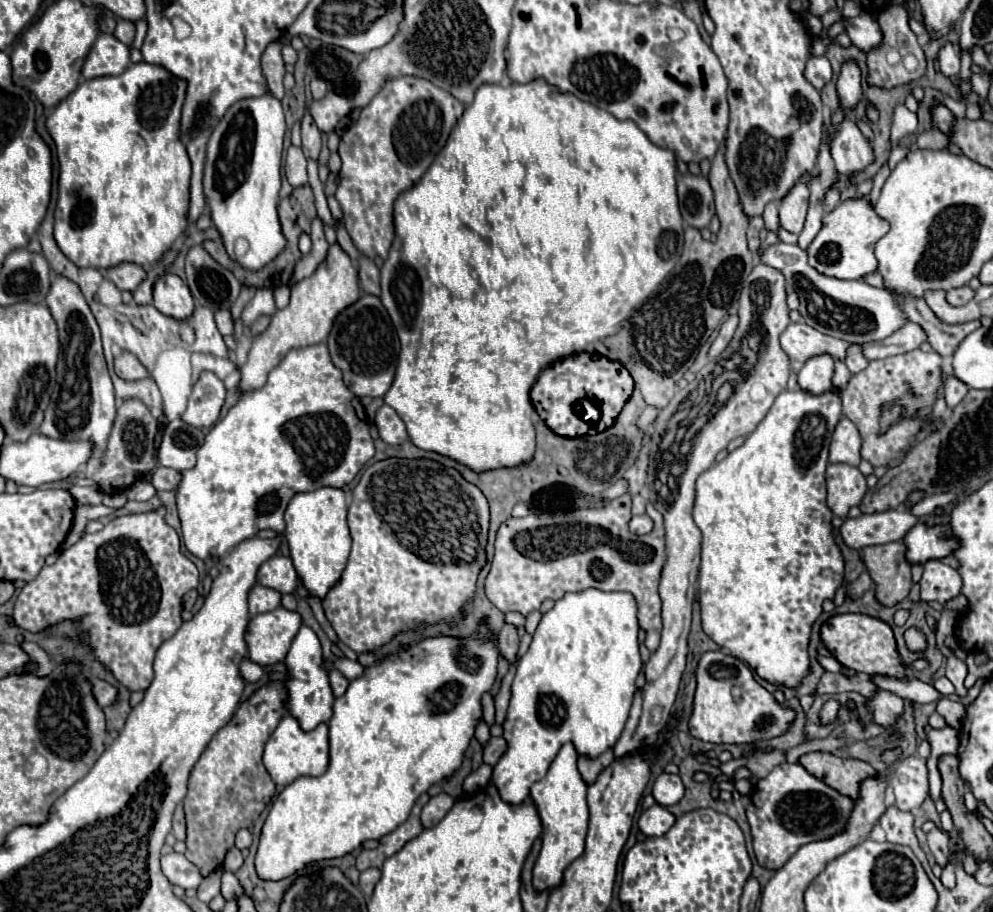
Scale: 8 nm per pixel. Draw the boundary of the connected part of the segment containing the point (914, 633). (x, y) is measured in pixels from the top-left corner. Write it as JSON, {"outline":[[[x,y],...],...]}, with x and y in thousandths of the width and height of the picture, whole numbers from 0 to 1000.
{"outline":[[[913,689],[909,693],[909,700],[911,700],[911,708],[915,715],[923,715],[927,717],[932,711],[934,711],[934,702],[932,702],[932,695],[923,689]]]}

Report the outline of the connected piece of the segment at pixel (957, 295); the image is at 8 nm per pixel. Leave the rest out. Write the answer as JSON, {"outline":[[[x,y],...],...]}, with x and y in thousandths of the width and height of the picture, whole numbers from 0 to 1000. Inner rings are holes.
{"outline":[[[968,314],[968,316],[960,316],[954,320],[954,331],[958,336],[970,336],[974,333],[978,327],[982,325],[982,320],[976,314]]]}

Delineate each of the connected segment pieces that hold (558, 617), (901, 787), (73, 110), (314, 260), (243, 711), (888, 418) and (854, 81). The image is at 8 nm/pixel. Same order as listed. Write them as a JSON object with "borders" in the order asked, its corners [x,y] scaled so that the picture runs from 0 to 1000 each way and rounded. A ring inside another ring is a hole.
{"borders":[[[[591,645],[591,647],[585,647],[585,649],[571,649],[567,656],[563,656],[559,660],[559,664],[547,673],[539,695],[537,695],[537,704],[531,713],[531,717],[523,724],[521,728],[521,739],[519,739],[519,746],[517,746],[517,752],[515,752],[515,772],[513,772],[513,779],[511,779],[511,789],[507,794],[507,807],[509,811],[513,811],[513,820],[509,825],[509,829],[501,836],[501,840],[496,842],[496,860],[501,860],[501,866],[505,871],[505,875],[513,882],[525,882],[533,875],[533,864],[535,860],[539,860],[541,855],[545,855],[553,842],[553,838],[557,836],[557,831],[561,829],[563,820],[569,816],[569,814],[577,814],[581,825],[583,827],[591,827],[595,831],[601,831],[603,827],[607,827],[611,820],[615,820],[621,809],[625,807],[627,798],[629,798],[629,792],[633,787],[633,779],[635,779],[635,770],[637,770],[637,761],[641,757],[639,752],[639,746],[644,741],[644,735],[648,730],[646,726],[646,719],[644,719],[644,702],[641,702],[641,695],[644,695],[644,684],[641,684],[641,664],[639,664],[639,656],[633,651],[633,649],[607,649],[607,647],[601,647],[601,645]]],[[[925,829],[909,831],[901,842],[897,864],[901,864],[901,884],[905,888],[923,888],[936,871],[932,833]]],[[[150,68],[132,70],[120,83],[84,88],[47,129],[57,160],[59,219],[55,228],[55,263],[78,292],[108,296],[124,287],[150,292],[162,285],[188,252],[192,175],[182,149],[182,118],[188,90]]],[[[315,241],[313,246],[313,263],[315,263],[315,272],[311,279],[307,279],[299,289],[297,289],[297,298],[295,298],[295,307],[301,309],[309,303],[313,303],[317,298],[317,294],[327,285],[329,281],[329,274],[331,274],[331,268],[327,263],[327,257],[325,257],[325,246],[323,241]]],[[[277,746],[265,750],[247,770],[241,772],[235,787],[212,809],[200,836],[192,844],[190,866],[184,877],[188,895],[186,939],[196,950],[200,950],[204,961],[223,950],[229,932],[235,930],[237,914],[243,908],[253,908],[277,871],[277,860],[269,849],[263,829],[269,809],[273,807],[281,789],[289,783],[287,768],[287,748]]],[[[899,445],[899,447],[891,450],[889,452],[889,458],[887,458],[887,469],[891,471],[891,469],[895,469],[895,465],[903,463],[905,461],[905,454],[907,454],[907,445]]],[[[851,68],[843,88],[843,101],[847,107],[847,121],[837,125],[837,132],[847,132],[853,118],[859,118],[867,107],[867,81],[861,68]]]]}

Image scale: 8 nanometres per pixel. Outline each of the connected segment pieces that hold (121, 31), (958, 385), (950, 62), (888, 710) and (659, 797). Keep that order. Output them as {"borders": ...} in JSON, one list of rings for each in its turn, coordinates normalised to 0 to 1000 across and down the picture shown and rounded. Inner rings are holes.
{"borders":[[[[120,22],[120,24],[118,24],[118,31],[116,31],[116,39],[118,39],[124,48],[132,50],[132,46],[134,46],[134,42],[136,42],[136,26],[134,26],[132,22]]],[[[954,410],[954,417],[952,417],[952,441],[954,441],[956,447],[962,447],[970,439],[974,428],[976,428],[976,423],[972,419],[968,419],[960,410]]],[[[954,46],[948,55],[946,55],[946,75],[948,75],[948,81],[954,83],[954,86],[960,86],[966,81],[966,57],[968,53],[964,48],[958,48]]],[[[885,757],[877,768],[875,768],[875,779],[881,785],[883,794],[889,796],[899,796],[901,789],[907,785],[909,781],[909,765],[905,765],[903,761],[897,761],[893,757]]],[[[666,849],[660,855],[658,873],[666,884],[678,884],[688,875],[688,857],[682,849]]]]}

